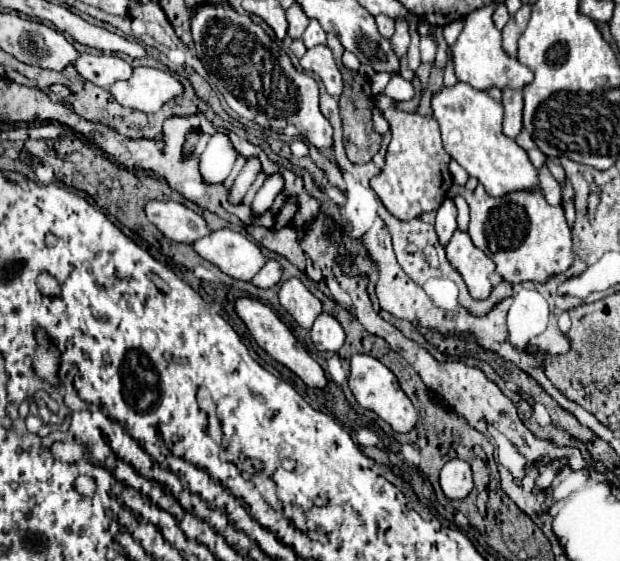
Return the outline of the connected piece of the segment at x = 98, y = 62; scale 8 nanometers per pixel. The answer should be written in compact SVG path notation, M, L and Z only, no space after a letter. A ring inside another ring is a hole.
M79 54L73 62L75 70L89 82L107 88L111 82L131 76L133 66L115 54Z

